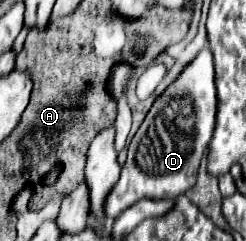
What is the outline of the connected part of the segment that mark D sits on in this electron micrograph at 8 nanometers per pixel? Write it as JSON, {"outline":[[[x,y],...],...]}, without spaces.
{"outline":[[[204,47],[192,63],[156,97],[144,123],[128,145],[128,159],[122,167],[118,185],[106,199],[106,215],[118,217],[140,199],[172,199],[186,193],[196,183],[200,159],[214,133],[216,87],[212,51]]]}

